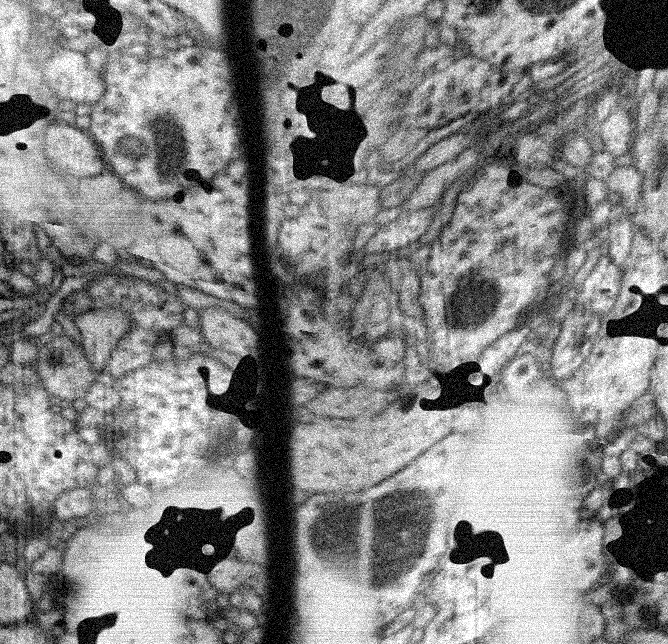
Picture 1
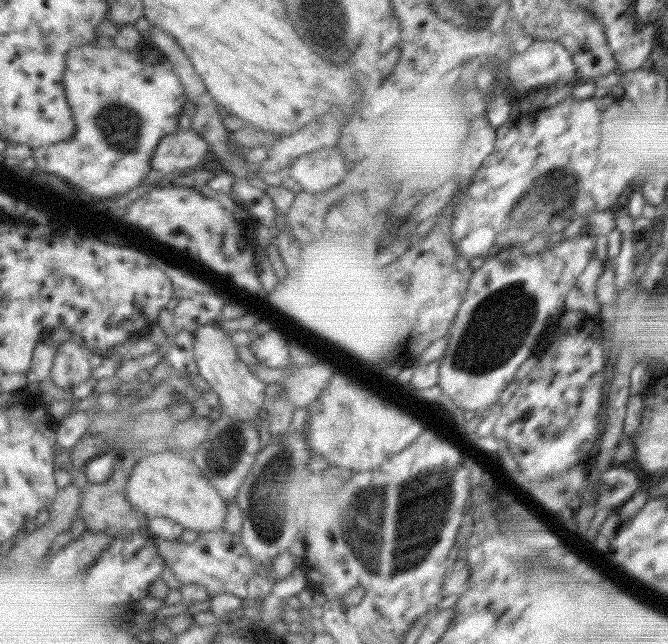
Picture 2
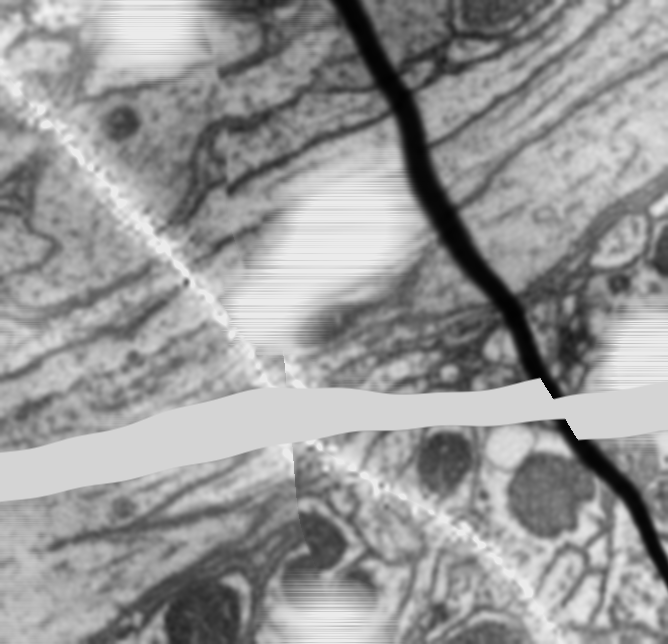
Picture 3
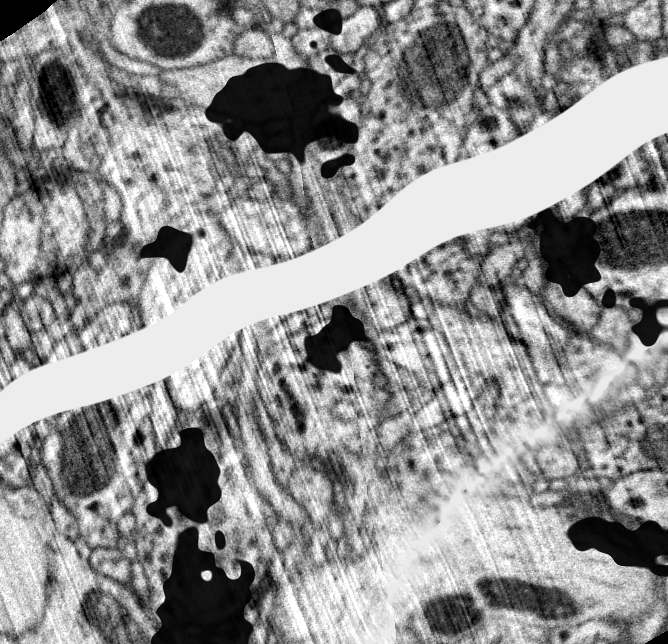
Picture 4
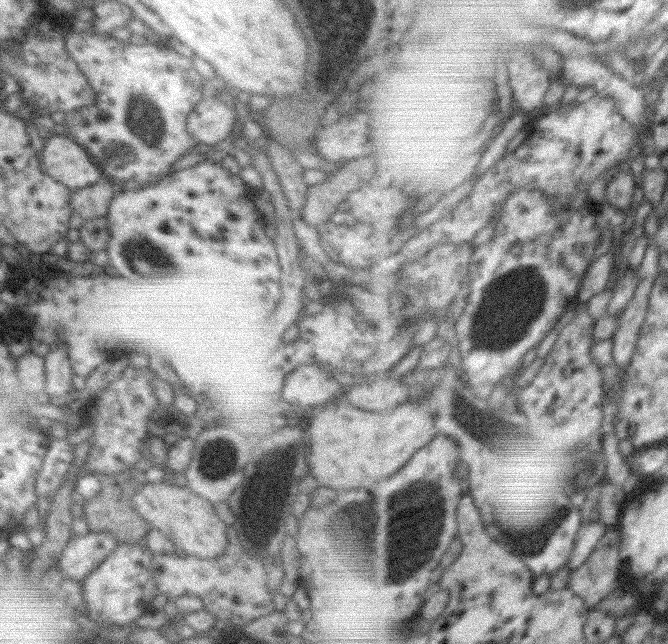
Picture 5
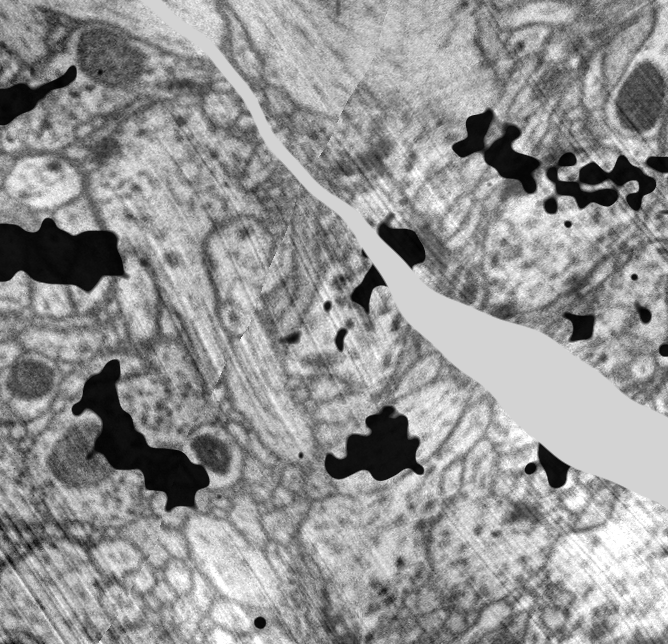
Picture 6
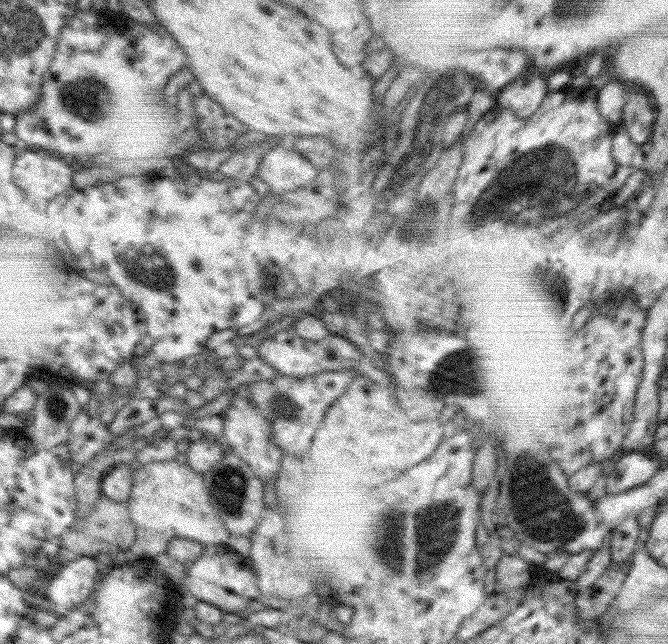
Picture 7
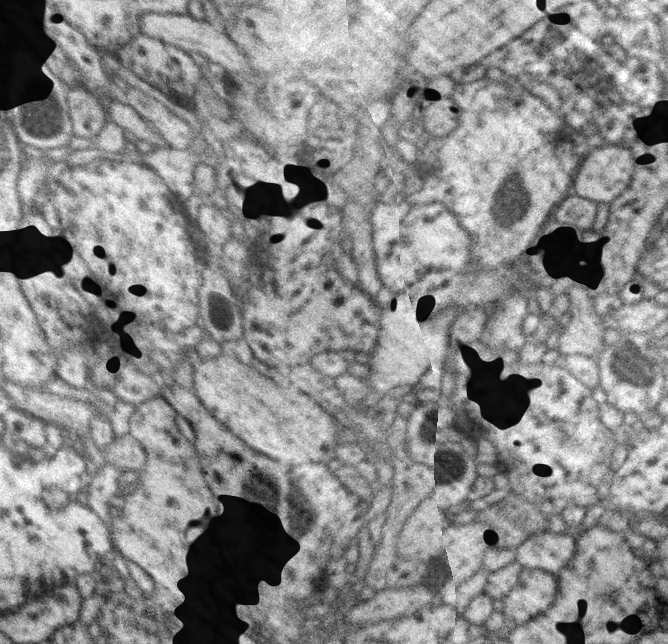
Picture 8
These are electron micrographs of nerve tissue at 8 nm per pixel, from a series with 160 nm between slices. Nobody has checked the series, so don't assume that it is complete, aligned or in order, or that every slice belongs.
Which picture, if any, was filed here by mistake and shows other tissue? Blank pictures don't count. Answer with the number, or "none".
3

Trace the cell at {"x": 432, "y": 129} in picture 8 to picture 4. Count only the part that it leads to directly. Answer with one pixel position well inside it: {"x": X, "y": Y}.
{"x": 557, "y": 463}

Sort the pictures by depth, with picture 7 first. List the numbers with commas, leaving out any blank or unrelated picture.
7, 2, 5, 1, 8, 6, 4

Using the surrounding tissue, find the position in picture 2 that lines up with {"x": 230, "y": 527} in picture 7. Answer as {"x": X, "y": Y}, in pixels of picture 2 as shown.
{"x": 216, "y": 510}

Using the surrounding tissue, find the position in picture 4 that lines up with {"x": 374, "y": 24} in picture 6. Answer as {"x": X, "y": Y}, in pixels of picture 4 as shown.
{"x": 487, "y": 595}

